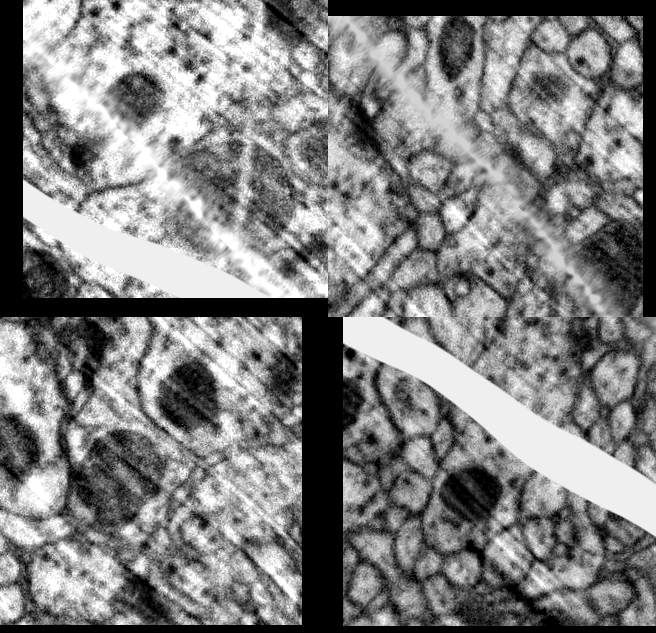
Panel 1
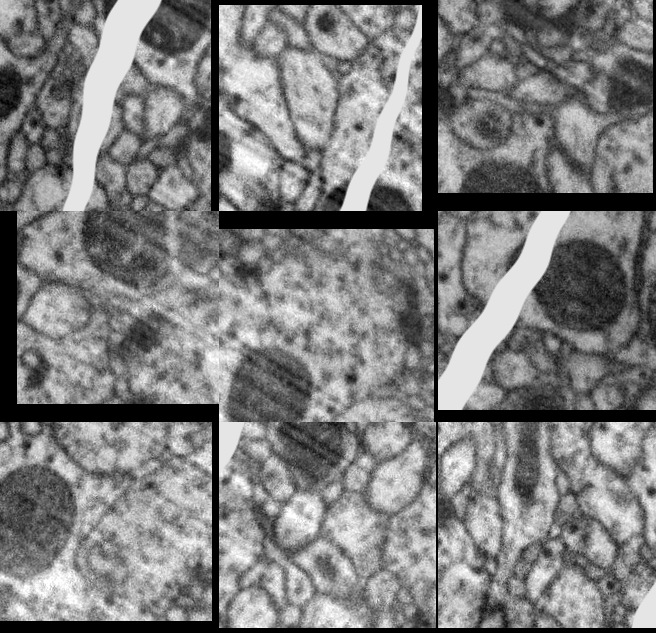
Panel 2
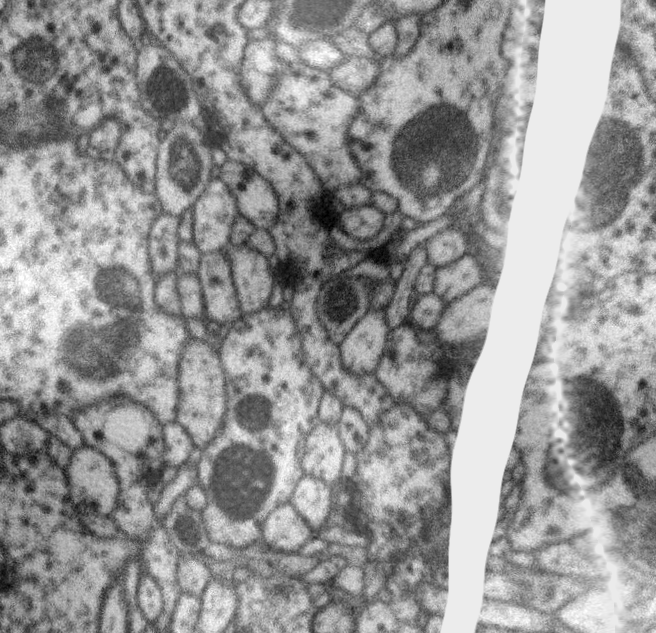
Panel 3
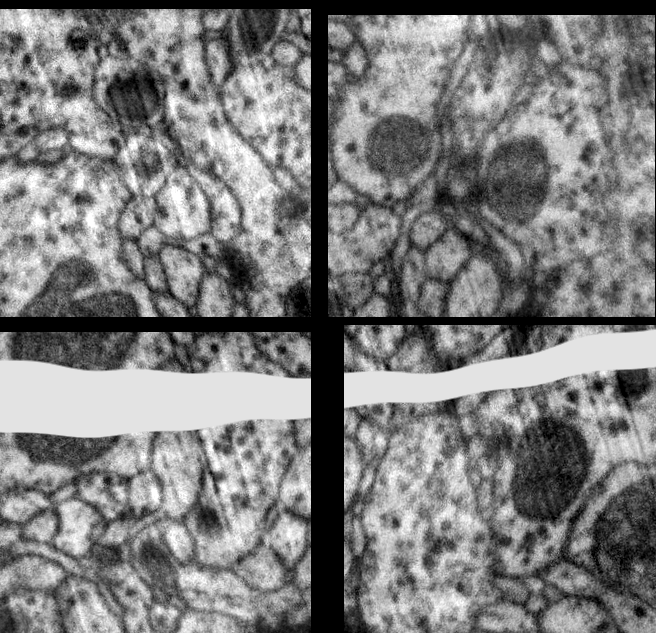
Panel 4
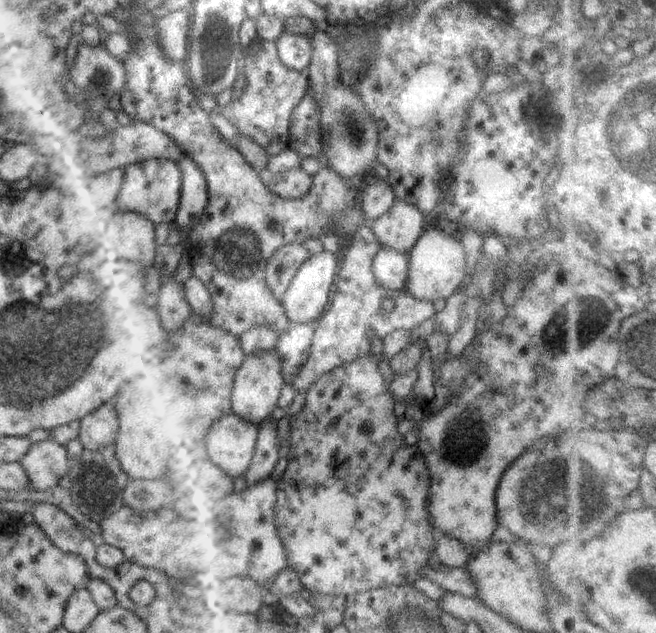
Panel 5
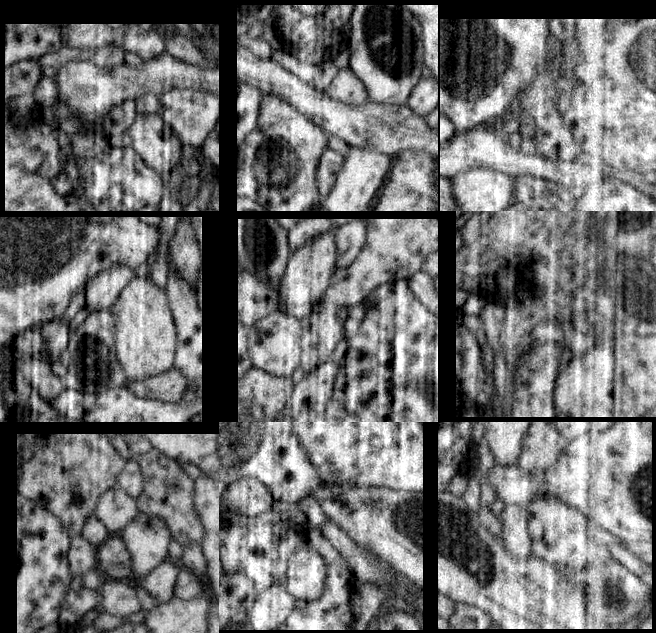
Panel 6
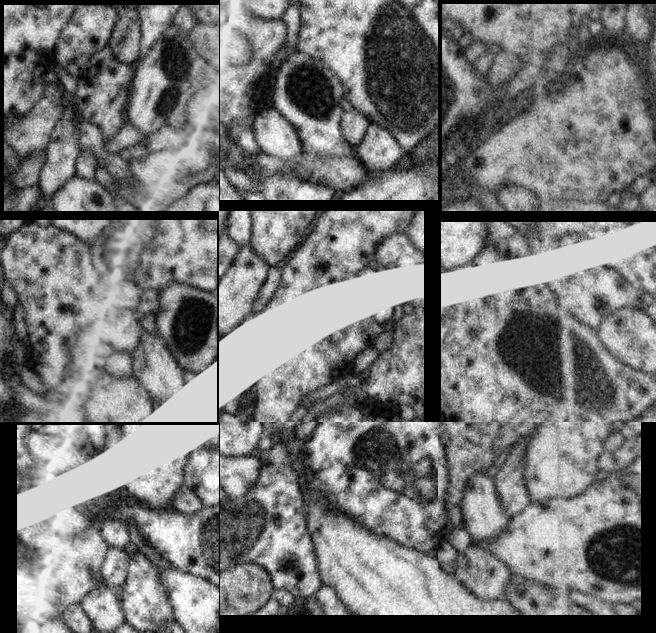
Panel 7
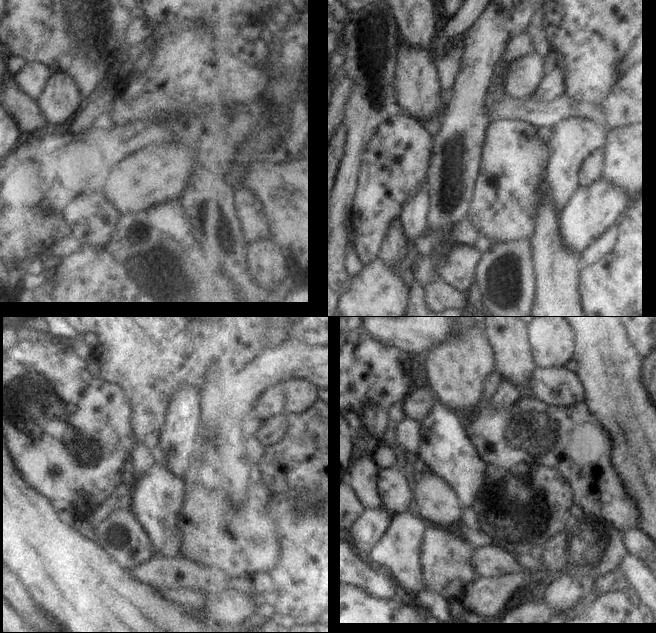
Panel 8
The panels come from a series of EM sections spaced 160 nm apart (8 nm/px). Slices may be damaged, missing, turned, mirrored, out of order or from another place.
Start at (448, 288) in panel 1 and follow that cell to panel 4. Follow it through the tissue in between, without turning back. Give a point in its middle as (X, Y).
(182, 269)

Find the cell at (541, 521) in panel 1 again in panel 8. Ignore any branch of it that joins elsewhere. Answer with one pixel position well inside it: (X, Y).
(552, 340)

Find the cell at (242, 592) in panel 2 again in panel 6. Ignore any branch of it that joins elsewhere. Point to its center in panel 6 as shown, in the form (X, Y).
(307, 274)

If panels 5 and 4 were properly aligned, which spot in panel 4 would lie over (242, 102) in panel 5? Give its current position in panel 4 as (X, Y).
(275, 126)

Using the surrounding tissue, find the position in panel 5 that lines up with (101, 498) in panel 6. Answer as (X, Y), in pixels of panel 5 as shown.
(69, 604)

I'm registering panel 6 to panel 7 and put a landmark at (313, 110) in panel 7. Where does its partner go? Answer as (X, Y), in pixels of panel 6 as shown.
(389, 67)

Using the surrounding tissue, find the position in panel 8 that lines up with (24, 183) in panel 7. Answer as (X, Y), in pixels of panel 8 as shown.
(370, 73)

